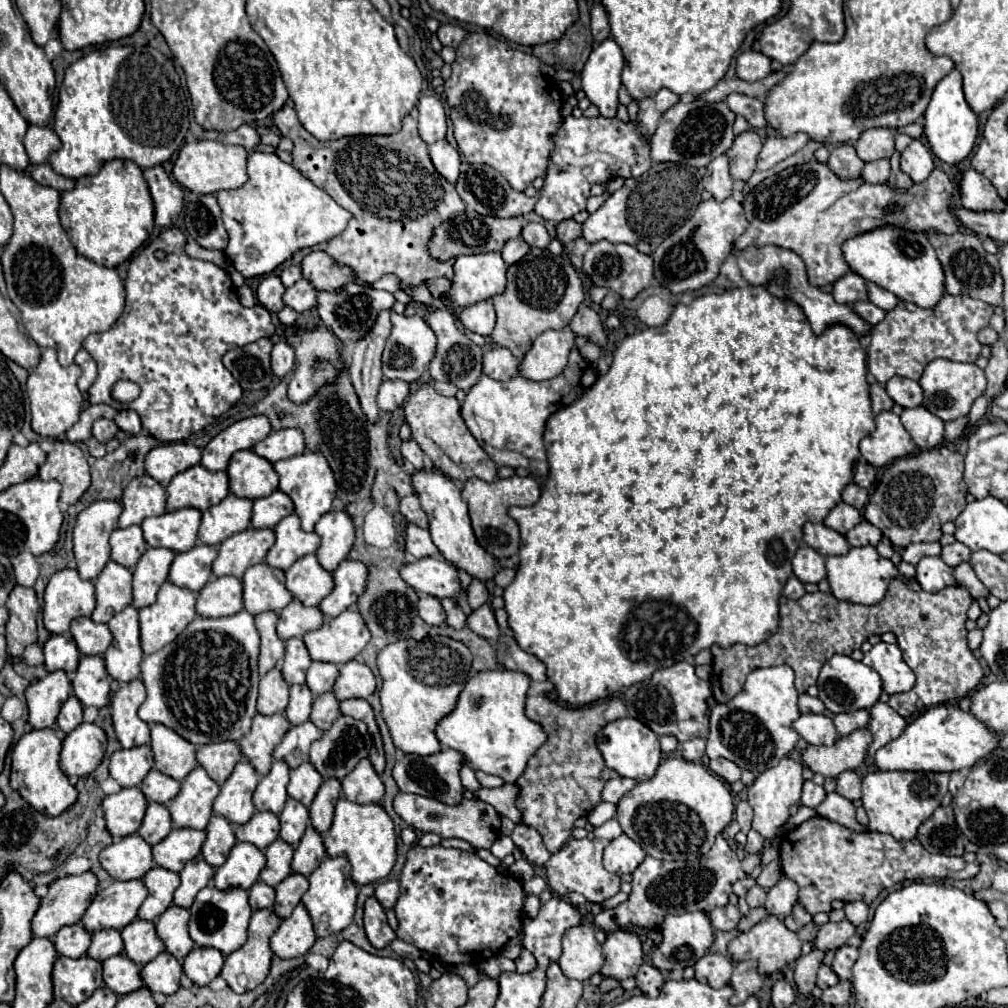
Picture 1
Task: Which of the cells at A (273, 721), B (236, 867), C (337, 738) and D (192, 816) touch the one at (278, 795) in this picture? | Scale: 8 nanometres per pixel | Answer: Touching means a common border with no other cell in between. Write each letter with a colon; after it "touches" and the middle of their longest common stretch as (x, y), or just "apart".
A: touches (269, 770)
B: apart
C: apart
D: apart

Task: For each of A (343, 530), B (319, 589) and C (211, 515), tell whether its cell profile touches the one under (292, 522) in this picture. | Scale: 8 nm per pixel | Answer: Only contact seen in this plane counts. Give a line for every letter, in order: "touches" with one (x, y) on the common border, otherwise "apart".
A: touches (319, 540)
B: touches (298, 559)
C: apart

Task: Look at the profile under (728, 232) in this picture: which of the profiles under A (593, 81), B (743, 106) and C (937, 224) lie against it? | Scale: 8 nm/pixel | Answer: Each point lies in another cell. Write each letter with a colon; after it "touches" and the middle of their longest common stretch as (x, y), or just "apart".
A: apart
B: apart
C: touches (744, 230)

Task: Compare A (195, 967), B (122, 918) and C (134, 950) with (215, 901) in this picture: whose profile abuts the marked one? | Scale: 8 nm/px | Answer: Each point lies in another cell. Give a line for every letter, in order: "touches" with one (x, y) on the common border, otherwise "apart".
A: touches (211, 947)
B: apart
C: apart

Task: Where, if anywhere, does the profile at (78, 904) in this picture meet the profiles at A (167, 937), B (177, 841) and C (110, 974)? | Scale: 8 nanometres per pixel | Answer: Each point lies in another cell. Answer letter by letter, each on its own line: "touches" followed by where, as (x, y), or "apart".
A: apart
B: apart
C: apart

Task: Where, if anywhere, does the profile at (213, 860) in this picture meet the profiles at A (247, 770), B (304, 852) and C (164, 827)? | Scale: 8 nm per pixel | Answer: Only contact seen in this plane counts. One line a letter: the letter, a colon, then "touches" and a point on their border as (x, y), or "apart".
A: touches (223, 817)
B: apart
C: apart

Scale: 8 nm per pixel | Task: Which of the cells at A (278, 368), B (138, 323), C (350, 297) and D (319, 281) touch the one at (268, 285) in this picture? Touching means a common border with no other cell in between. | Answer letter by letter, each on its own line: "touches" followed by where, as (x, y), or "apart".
A: apart
B: touches (265, 307)
C: apart
D: apart

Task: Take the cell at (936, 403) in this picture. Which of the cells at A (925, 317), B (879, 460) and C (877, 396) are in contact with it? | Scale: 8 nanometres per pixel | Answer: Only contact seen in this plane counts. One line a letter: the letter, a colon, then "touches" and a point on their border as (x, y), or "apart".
A: touches (944, 359)
B: apart
C: apart

